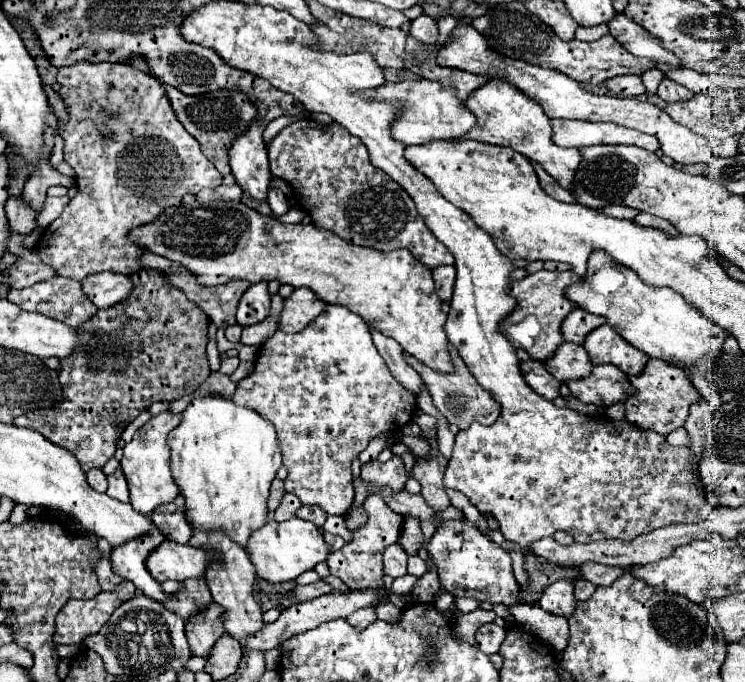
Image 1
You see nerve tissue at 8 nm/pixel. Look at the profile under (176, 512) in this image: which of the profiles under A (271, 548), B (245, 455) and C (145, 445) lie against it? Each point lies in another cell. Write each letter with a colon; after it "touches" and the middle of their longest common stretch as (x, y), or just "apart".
A: apart
B: touches (185, 512)
C: touches (163, 504)

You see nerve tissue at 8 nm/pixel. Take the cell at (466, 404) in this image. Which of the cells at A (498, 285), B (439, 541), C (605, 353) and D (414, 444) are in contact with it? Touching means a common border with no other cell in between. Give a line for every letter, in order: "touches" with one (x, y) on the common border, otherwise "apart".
A: touches (482, 386)
B: apart
C: apart
D: apart

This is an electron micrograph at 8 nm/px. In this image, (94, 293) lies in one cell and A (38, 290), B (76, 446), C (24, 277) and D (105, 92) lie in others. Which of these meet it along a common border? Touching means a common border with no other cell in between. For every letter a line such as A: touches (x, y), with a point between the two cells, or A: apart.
A: touches (87, 296)
B: touches (123, 298)
C: apart
D: touches (105, 271)

